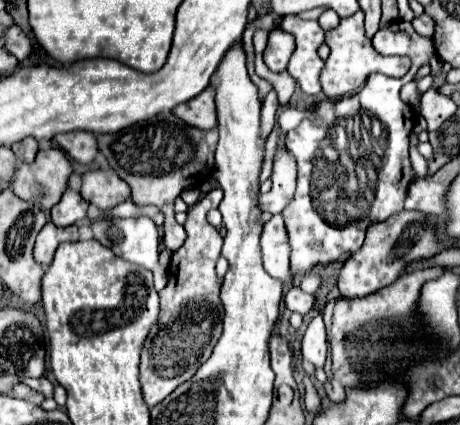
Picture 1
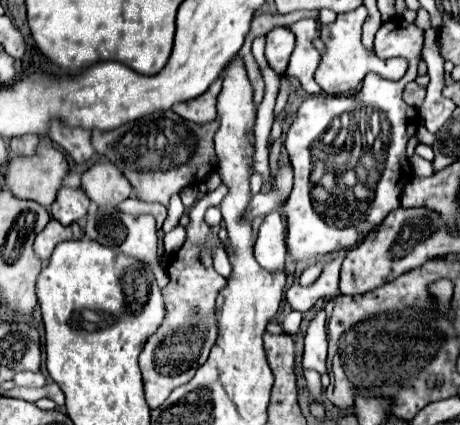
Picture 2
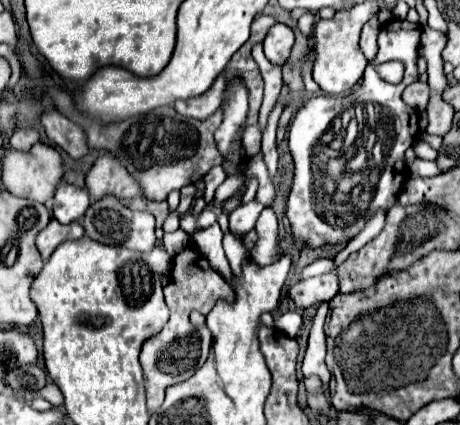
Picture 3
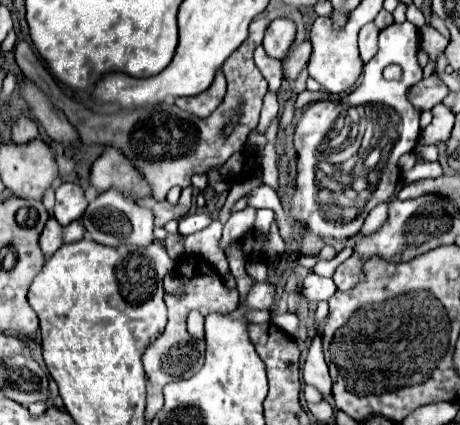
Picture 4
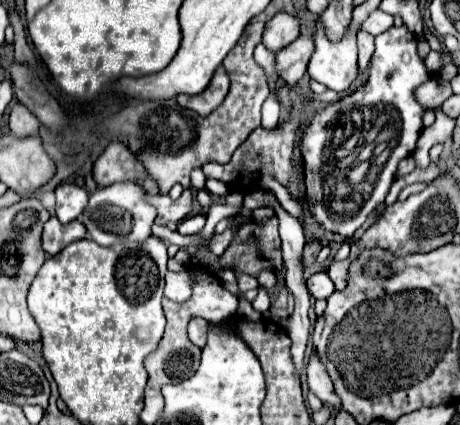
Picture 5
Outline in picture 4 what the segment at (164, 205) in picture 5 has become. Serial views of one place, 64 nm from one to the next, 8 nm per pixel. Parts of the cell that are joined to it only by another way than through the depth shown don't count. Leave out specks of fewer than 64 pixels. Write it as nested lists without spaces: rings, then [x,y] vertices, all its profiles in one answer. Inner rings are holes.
[[[184,188],[184,190],[182,190],[182,196],[180,196],[180,200],[178,200],[176,206],[172,206],[172,204],[166,202],[166,200],[158,202],[158,200],[154,200],[154,198],[150,198],[150,196],[138,200],[140,206],[146,206],[148,210],[154,212],[156,226],[164,226],[164,224],[170,222],[170,220],[180,220],[180,218],[184,218],[184,216],[188,214],[188,210],[190,210],[190,202],[192,202],[192,188]]]

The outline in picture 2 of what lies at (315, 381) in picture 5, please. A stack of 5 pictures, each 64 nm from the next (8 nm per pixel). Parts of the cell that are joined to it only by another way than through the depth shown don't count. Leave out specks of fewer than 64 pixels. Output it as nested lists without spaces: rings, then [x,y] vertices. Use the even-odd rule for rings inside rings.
[[[318,312],[314,320],[310,322],[306,336],[304,336],[304,368],[312,368],[320,374],[326,372],[326,350],[328,350],[328,340],[326,340],[326,314]]]

